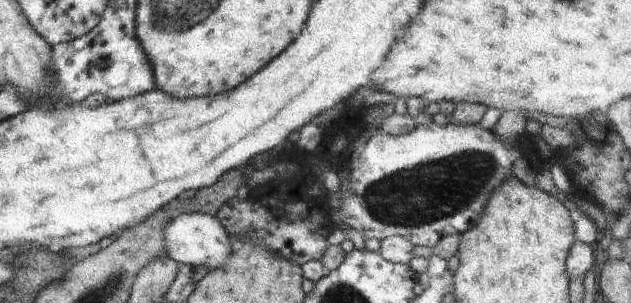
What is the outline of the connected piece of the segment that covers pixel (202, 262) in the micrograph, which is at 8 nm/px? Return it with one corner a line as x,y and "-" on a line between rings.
183,213
176,219
171,219
170,223
164,227
164,247
168,256
180,265
199,265
214,270
232,255
234,246
230,243
228,236
226,229
222,227
215,215

